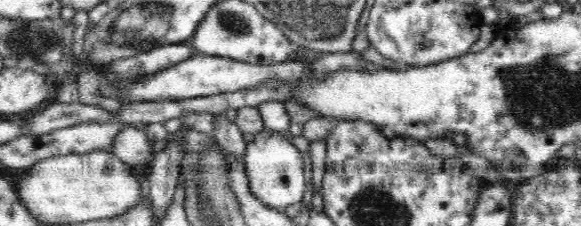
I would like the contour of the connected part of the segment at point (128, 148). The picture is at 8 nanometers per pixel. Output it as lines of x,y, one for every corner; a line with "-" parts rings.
123,124
122,130
115,136
115,141
112,141
112,152
126,164
129,164
137,177
149,177
155,151
143,130
136,129
131,124

